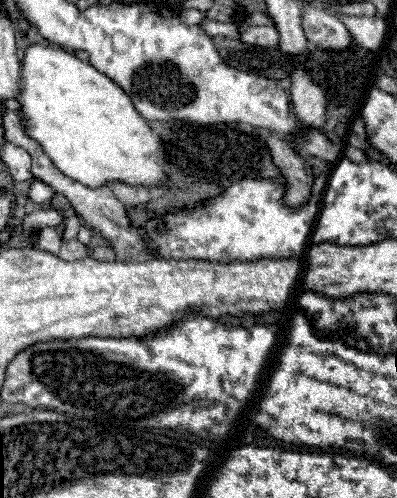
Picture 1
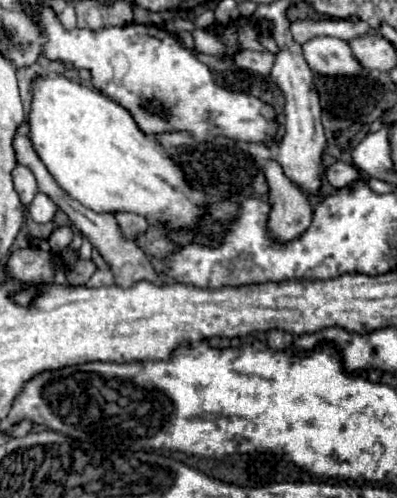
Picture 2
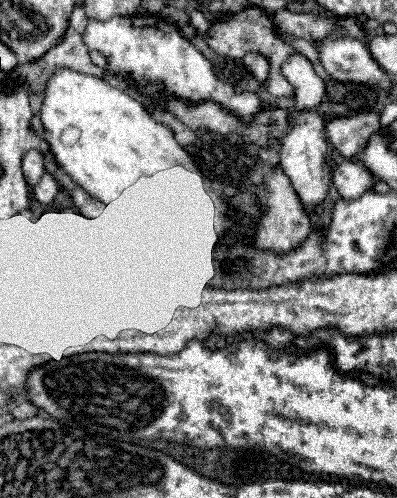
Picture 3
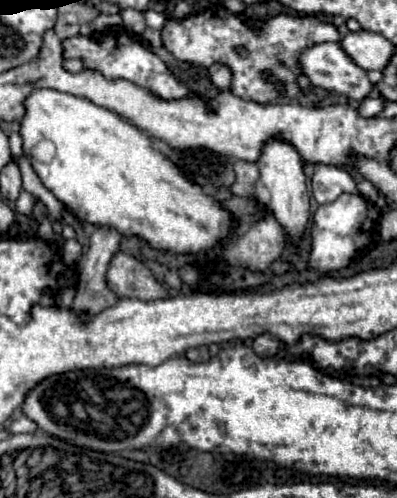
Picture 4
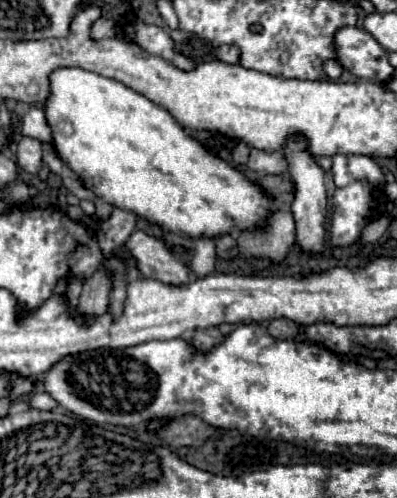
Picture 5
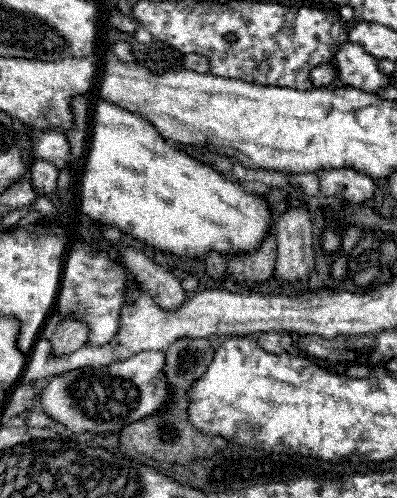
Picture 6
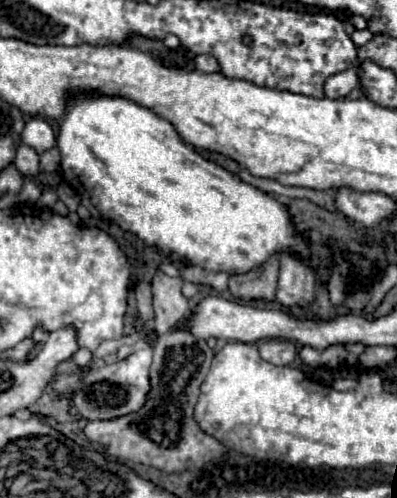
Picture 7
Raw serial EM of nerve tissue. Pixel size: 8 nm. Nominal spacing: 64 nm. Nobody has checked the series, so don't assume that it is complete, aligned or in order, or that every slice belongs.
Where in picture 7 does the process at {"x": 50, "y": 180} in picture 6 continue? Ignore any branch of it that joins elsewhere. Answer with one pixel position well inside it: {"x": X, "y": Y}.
{"x": 27, "y": 161}

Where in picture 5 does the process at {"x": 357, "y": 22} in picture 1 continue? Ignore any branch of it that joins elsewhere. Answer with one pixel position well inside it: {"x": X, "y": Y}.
{"x": 394, "y": 33}

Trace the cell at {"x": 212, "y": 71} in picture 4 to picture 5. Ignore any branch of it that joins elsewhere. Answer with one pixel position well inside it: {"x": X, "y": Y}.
{"x": 230, "y": 54}

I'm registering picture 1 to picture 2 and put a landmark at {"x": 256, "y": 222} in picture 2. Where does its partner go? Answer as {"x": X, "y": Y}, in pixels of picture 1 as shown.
{"x": 261, "y": 203}

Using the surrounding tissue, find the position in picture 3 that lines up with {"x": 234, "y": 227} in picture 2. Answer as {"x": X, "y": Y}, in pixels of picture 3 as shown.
{"x": 233, "y": 220}

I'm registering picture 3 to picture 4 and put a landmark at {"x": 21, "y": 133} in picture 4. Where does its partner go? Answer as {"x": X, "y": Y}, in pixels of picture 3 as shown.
{"x": 49, "y": 118}

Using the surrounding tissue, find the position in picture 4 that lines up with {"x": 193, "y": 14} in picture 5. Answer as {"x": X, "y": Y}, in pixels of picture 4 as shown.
{"x": 175, "y": 37}

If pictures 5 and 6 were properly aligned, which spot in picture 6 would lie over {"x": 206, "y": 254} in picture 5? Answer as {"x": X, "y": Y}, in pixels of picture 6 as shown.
{"x": 193, "y": 266}

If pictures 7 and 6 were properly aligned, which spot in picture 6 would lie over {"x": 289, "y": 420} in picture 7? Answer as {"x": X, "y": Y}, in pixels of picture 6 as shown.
{"x": 300, "y": 413}

